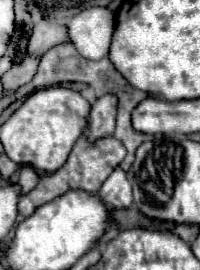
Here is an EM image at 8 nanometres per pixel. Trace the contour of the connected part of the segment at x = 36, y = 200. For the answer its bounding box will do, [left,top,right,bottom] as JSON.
[18,135,126,217]

